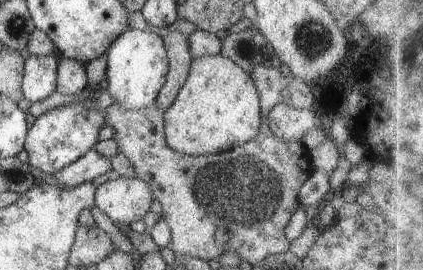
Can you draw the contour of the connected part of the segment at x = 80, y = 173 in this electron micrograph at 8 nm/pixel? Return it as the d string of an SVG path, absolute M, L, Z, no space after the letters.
M91 148L81 158L56 172L54 177L59 183L73 188L86 182L91 183L94 178L109 170L113 170L110 159L101 156L94 148Z

